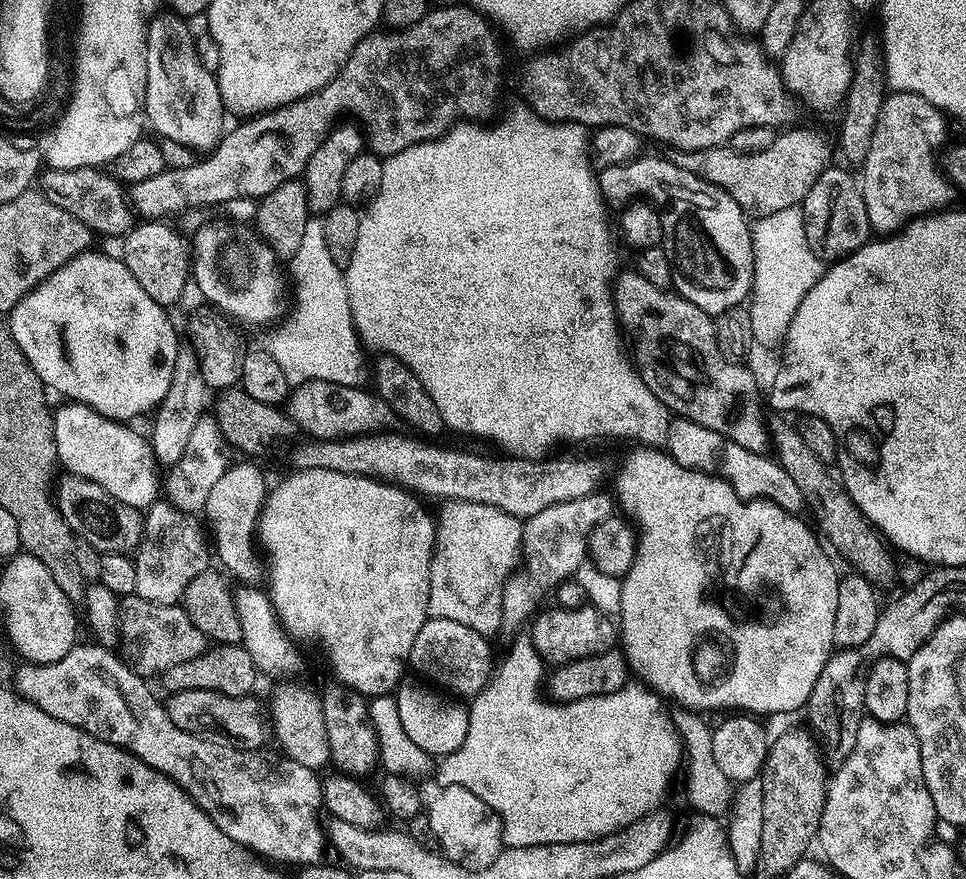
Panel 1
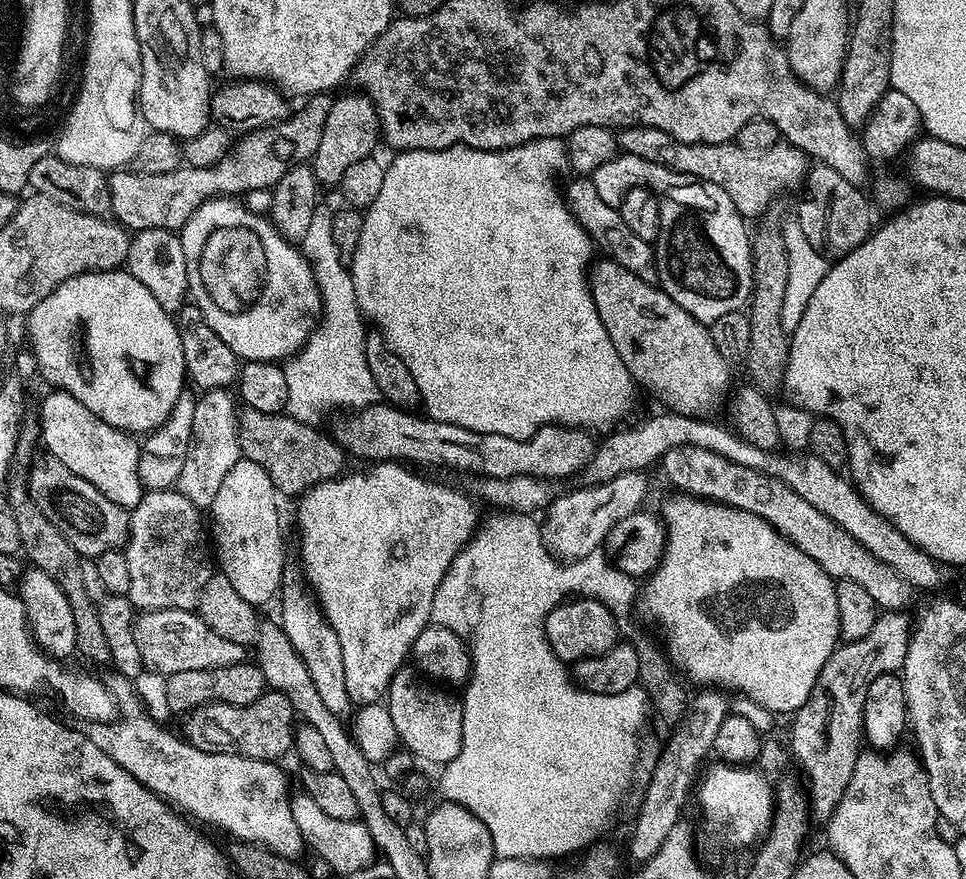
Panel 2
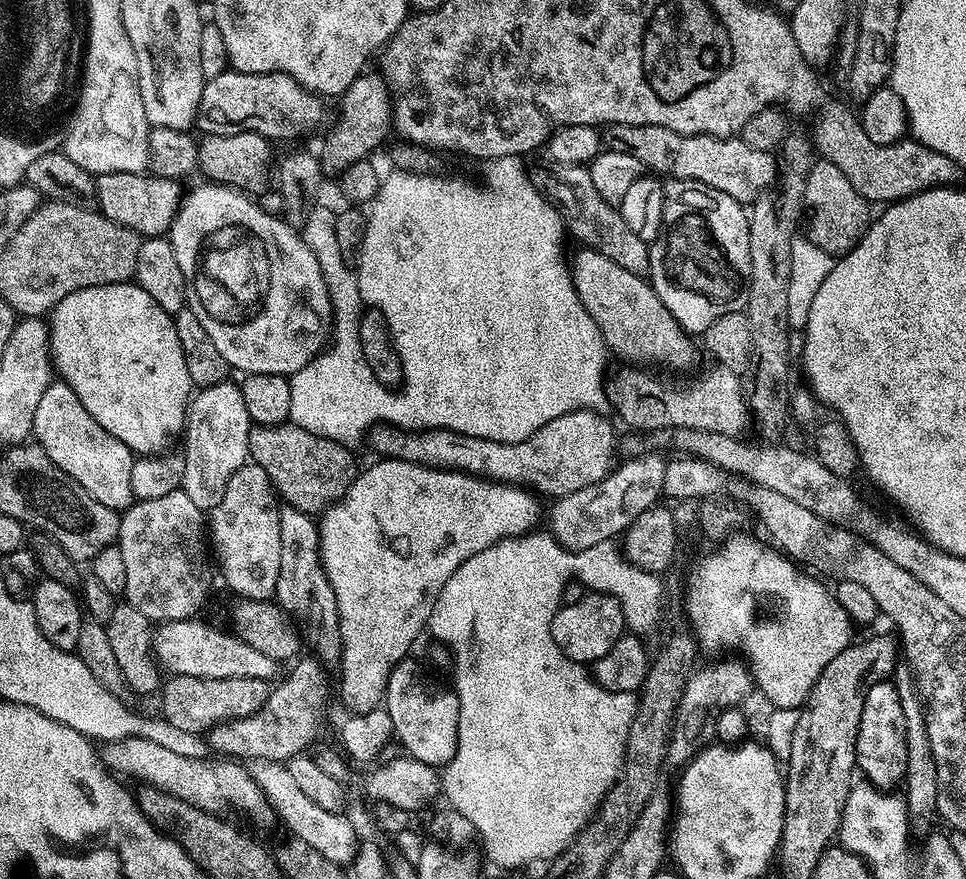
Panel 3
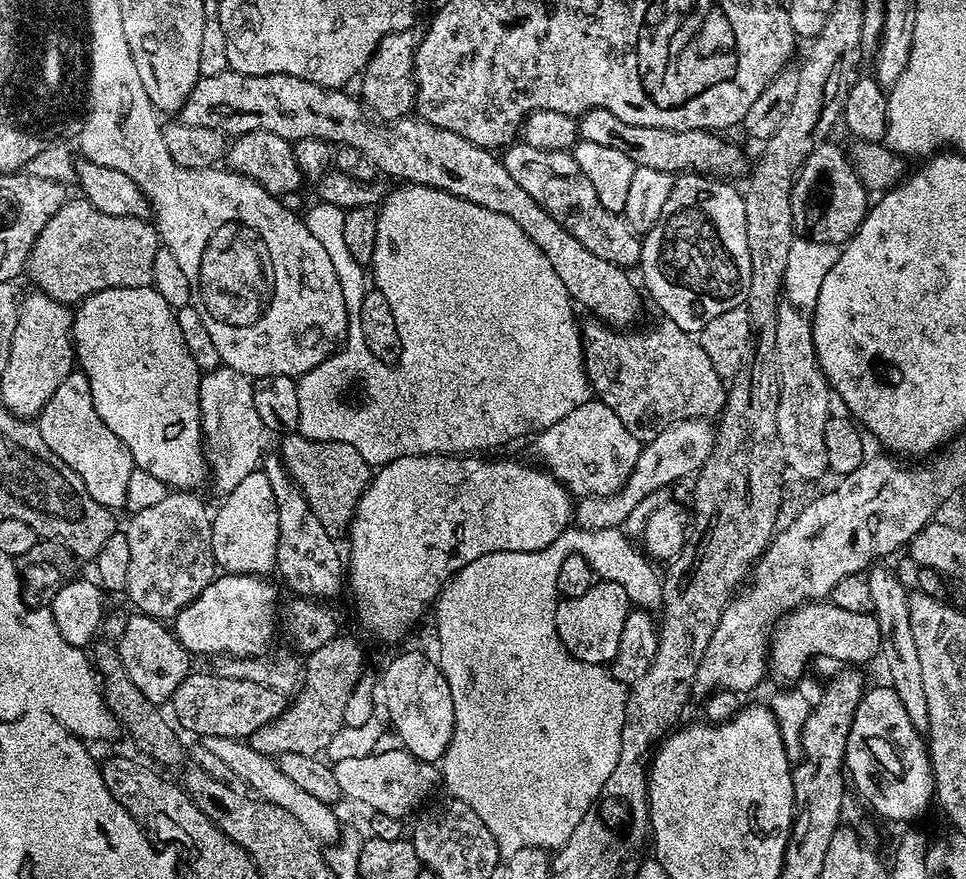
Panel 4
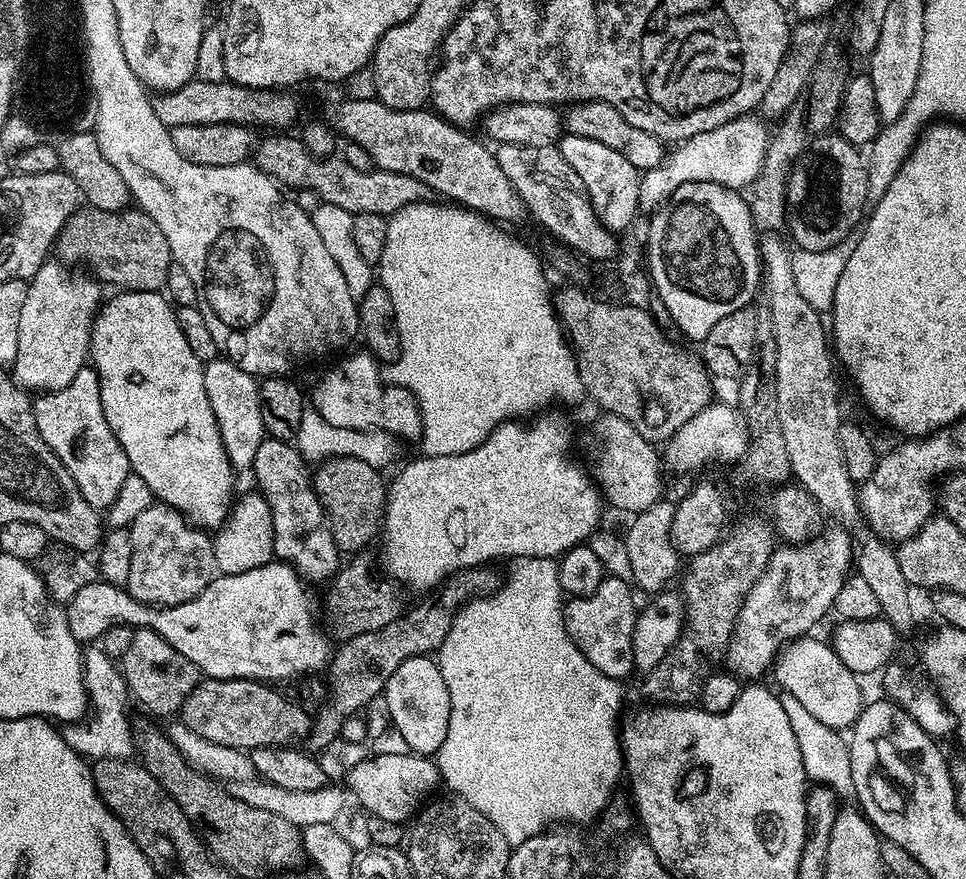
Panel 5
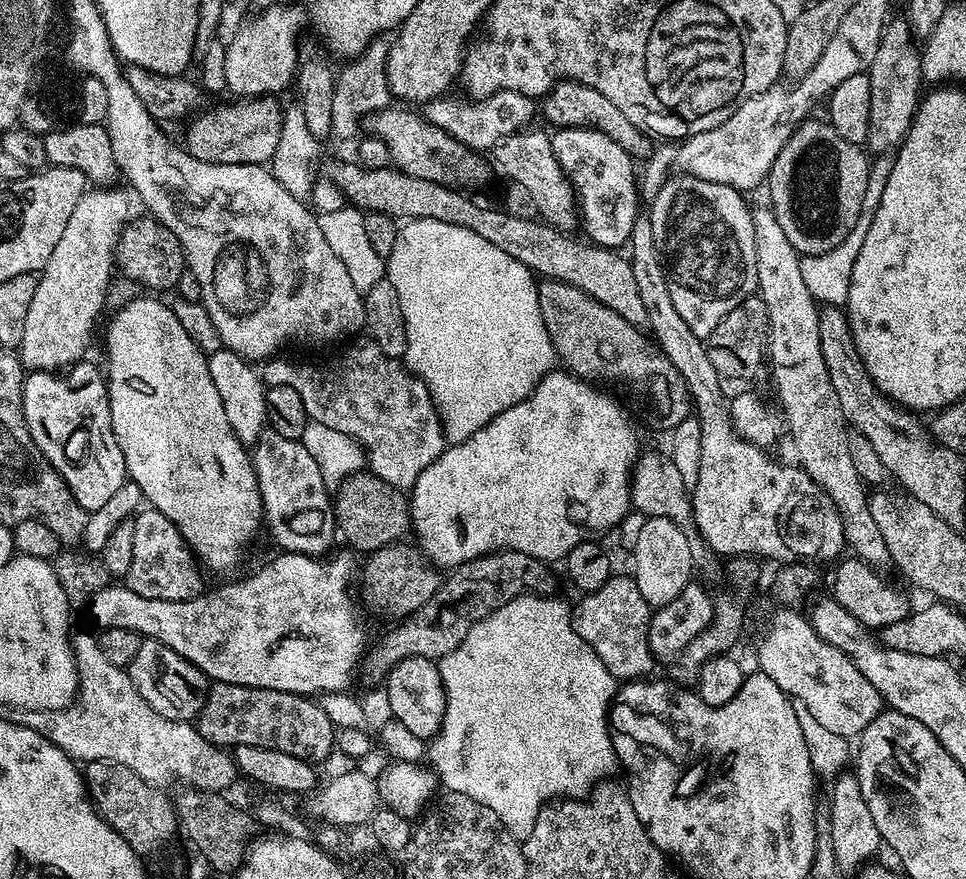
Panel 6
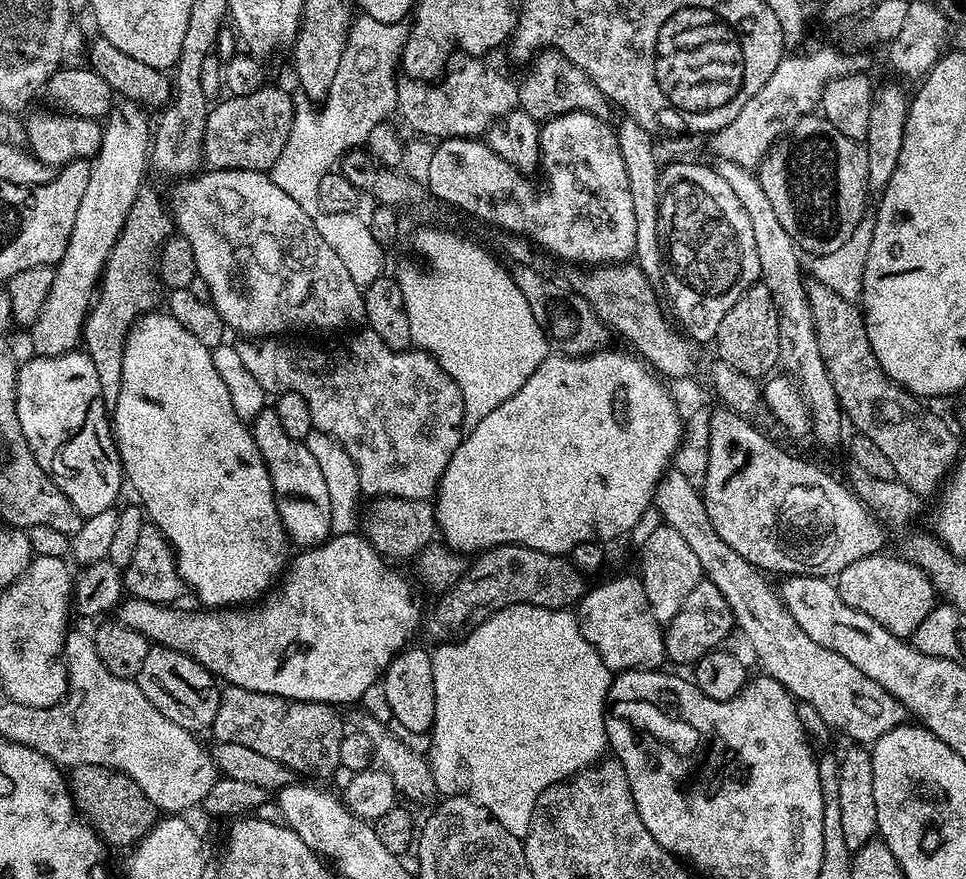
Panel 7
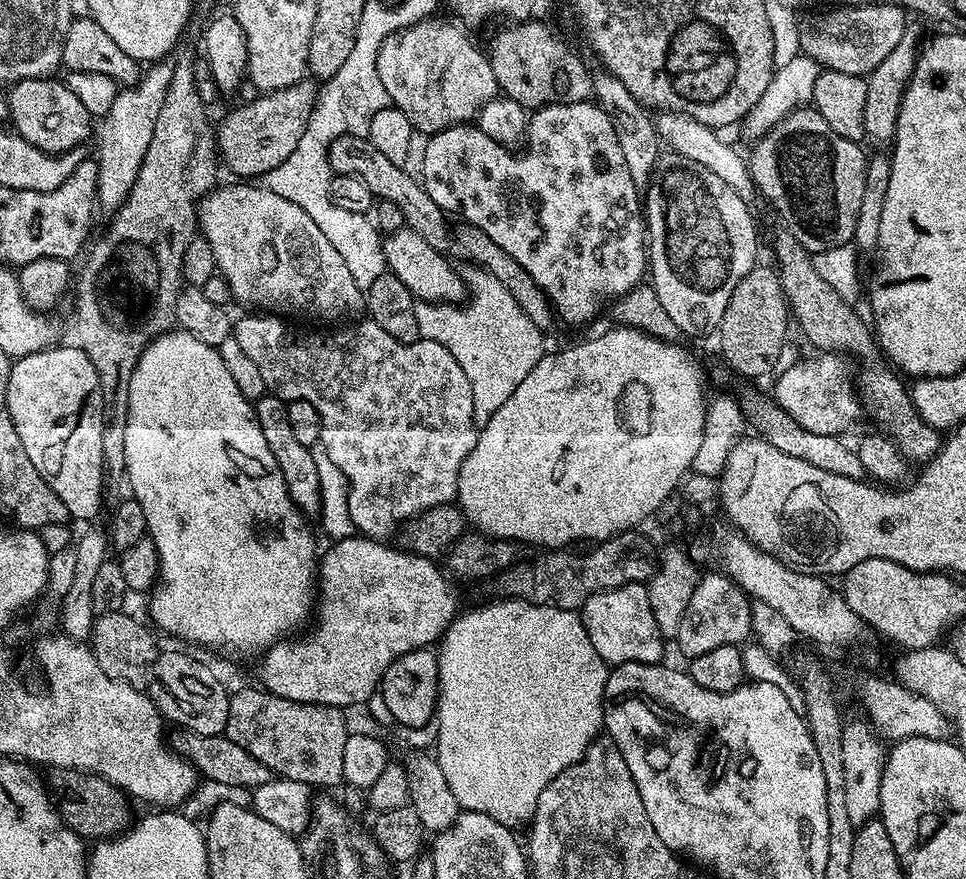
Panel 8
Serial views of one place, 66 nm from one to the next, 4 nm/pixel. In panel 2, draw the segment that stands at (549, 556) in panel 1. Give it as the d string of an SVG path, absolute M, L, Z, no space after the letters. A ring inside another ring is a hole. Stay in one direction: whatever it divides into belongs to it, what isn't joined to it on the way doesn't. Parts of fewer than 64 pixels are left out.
M644 472L622 474L610 482L584 484L565 496L557 495L542 516L544 545L561 561L581 560L586 554L597 551L608 537L610 530L622 518L641 511L648 496L648 480Z

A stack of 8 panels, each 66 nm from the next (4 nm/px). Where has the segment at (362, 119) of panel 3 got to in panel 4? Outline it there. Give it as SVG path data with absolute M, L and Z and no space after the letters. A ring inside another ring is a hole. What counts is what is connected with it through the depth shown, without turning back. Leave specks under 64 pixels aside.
M413 26L384 36L382 42L378 42L375 54L359 77L359 99L365 109L377 108L380 111L381 121L405 119L416 105L416 76L412 71L414 70L414 54L416 47L420 45L421 35L421 29Z

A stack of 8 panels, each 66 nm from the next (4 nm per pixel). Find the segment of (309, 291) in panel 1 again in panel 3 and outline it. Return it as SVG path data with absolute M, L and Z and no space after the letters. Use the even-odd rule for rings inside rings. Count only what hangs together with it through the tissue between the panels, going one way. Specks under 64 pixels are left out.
M313 206L306 222L302 226L304 241L314 250L314 256L318 258L318 264L322 266L322 276L326 278L326 286L332 302L332 334L330 343L320 355L315 356L310 363L302 366L290 378L290 414L291 423L302 426L302 430L310 430L310 434L330 438L339 444L356 446L360 439L367 437L371 429L377 426L395 426L406 429L406 414L403 410L388 412L389 385L377 378L374 370L366 362L366 354L362 354L362 338L358 338L358 326L360 325L360 313L365 311L366 305L362 294L358 290L358 278L353 265L342 258L342 249L338 246L338 237L334 226L336 225L336 212L333 209Z

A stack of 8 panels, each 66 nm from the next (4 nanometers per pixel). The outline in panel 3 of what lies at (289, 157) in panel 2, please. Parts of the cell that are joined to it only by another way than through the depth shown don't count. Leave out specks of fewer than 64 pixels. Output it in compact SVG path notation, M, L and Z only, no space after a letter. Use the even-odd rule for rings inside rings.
M111 172L96 177L98 211L106 218L134 230L141 238L163 237L169 231L182 203L180 180L142 172Z

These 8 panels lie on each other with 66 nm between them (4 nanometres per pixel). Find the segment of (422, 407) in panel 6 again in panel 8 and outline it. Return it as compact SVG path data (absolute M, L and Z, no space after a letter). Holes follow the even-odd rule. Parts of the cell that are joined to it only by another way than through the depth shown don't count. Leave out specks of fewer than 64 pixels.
M244 314L241 320L237 319L232 325L231 339L242 346L242 351L258 366L259 373L262 374L262 382L265 389L273 396L279 396L281 400L305 400L318 410L320 419L320 444L326 450L330 462L342 470L342 474L348 483L348 505L350 506L350 519L354 522L357 533L368 536L372 540L381 542L387 541L388 535L397 529L421 516L426 510L437 508L443 504L452 504L456 498L458 490L458 474L462 470L462 462L470 454L470 450L476 448L476 438L478 435L478 425L474 414L474 390L470 390L470 378L466 378L466 373L462 371L462 366L442 346L433 340L423 338L415 340L413 344L403 344L398 342L398 338L390 338L378 322L371 318L360 318L355 322L345 323L343 326L336 326L333 332L311 332L308 328L291 328L287 319L276 314Z

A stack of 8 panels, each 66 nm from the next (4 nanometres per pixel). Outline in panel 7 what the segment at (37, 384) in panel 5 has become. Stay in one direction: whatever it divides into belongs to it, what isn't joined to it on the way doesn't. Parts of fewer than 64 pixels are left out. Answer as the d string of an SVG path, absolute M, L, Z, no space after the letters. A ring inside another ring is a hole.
M120 102L113 107L103 121L102 142L100 149L91 161L90 183L82 194L82 203L78 206L78 218L74 218L74 230L70 230L70 242L66 242L66 252L62 254L60 263L55 265L54 286L50 286L50 294L38 314L38 318L30 325L32 332L32 352L38 356L60 356L63 352L71 352L81 343L84 335L84 320L88 309L98 291L100 276L104 273L104 264L108 260L110 250L114 250L114 242L122 234L122 226L130 214L130 206L138 198L145 187L144 171L150 168L150 120L149 113L140 105L131 102Z

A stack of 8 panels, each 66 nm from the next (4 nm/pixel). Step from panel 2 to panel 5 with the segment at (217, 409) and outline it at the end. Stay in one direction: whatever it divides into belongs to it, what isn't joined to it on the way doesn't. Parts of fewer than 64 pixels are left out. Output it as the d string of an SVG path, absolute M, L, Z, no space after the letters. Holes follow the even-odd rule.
M217 358L204 364L204 385L206 398L210 398L210 410L214 410L214 418L218 422L222 446L230 458L233 469L251 469L254 454L258 454L258 446L262 446L266 439L257 377L242 370L233 360Z

